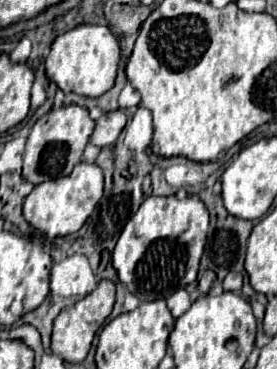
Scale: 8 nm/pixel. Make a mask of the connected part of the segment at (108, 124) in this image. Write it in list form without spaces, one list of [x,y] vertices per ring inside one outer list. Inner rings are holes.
[[[114,110],[114,112],[102,114],[96,120],[96,128],[94,128],[94,134],[90,136],[90,142],[98,148],[112,146],[116,142],[116,138],[120,136],[124,124],[126,124],[124,110]]]

